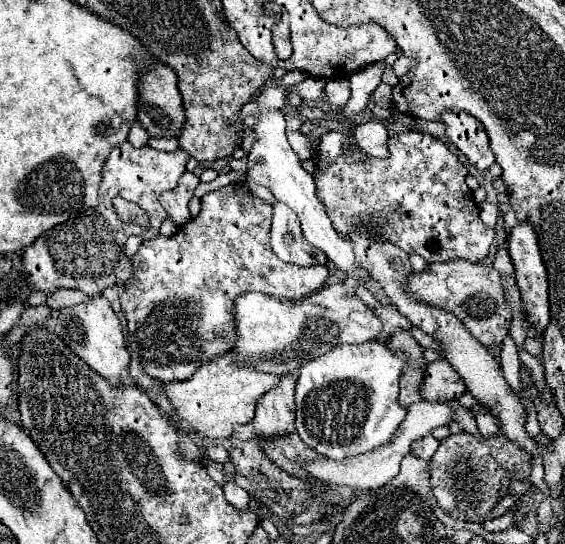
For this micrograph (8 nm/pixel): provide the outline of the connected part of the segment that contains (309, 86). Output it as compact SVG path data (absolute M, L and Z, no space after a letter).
M307 77L307 79L301 81L299 85L295 85L293 91L297 91L305 103L313 103L313 101L319 101L319 99L323 97L323 87L325 87L325 83L327 83L325 79Z

